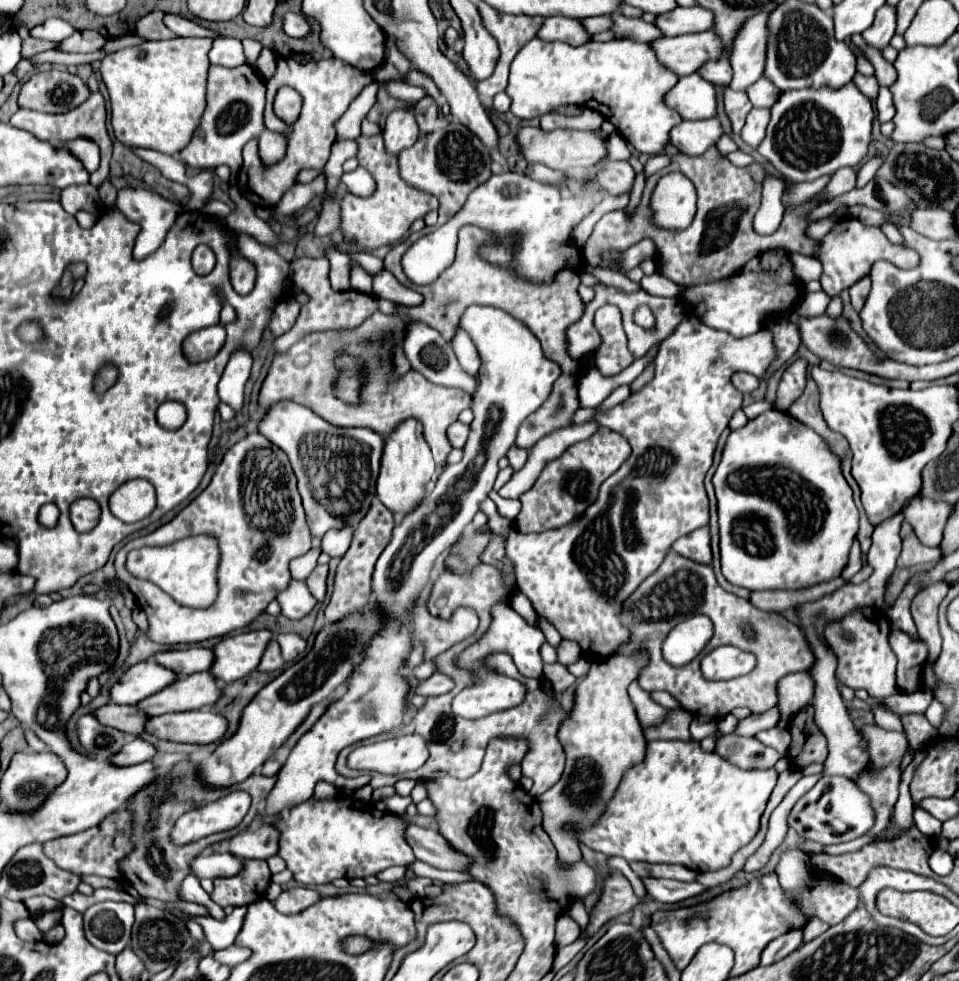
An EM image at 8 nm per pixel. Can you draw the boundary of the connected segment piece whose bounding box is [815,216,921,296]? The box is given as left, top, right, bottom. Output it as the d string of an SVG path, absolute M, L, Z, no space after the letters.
M851 216L839 218L833 230L821 238L815 258L819 258L819 262L823 264L821 286L829 296L839 294L841 290L853 286L855 280L859 280L861 276L867 276L875 260L889 260L897 264L899 268L915 268L921 262L921 256L917 256L913 248L891 244L879 228L865 226L861 220L851 218Z

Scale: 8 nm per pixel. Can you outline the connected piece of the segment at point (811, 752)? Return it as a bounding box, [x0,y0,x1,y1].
[787,704,827,768]

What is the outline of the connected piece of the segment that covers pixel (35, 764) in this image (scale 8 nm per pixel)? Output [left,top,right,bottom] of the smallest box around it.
[1,752,67,810]

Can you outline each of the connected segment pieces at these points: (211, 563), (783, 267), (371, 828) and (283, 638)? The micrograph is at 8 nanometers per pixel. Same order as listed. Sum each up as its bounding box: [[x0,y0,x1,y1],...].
[[127,536,217,608],[683,250,799,338],[273,796,415,884],[277,634,305,664]]

